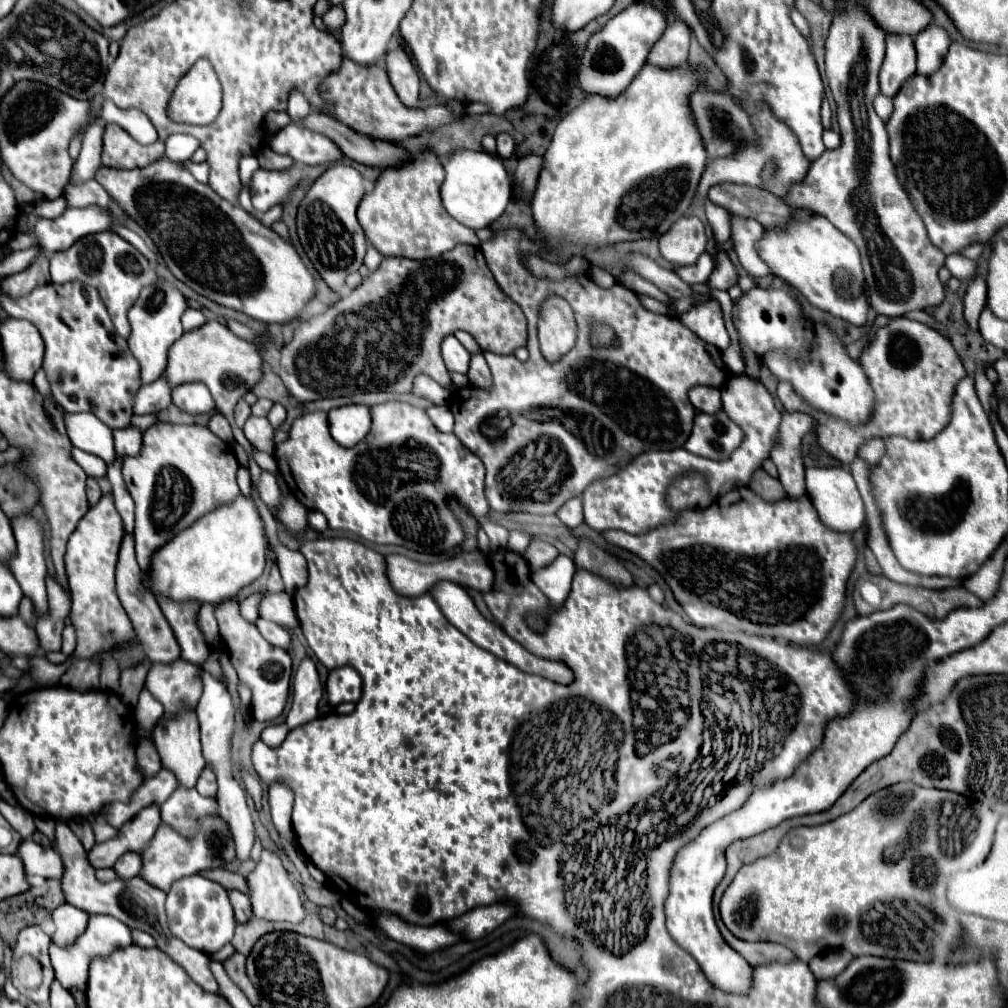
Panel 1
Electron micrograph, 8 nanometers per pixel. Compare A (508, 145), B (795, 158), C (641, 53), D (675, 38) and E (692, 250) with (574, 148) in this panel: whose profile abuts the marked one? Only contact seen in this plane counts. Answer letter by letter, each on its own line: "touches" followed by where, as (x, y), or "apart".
A: apart
B: touches (700, 178)
C: touches (621, 91)
D: touches (664, 67)
E: touches (673, 224)

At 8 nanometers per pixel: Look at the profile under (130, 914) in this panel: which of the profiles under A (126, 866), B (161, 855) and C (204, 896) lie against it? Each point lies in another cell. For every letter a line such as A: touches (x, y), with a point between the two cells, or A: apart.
A: touches (127, 879)
B: touches (151, 884)
C: touches (179, 938)

